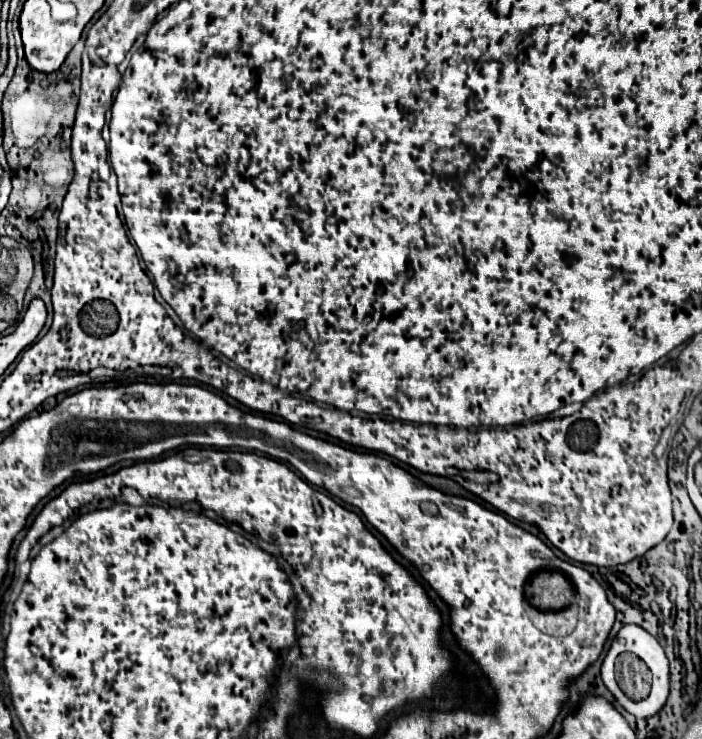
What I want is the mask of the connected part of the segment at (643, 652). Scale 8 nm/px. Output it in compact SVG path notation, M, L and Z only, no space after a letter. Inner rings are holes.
M626 625L626 627L622 627L620 629L620 633L616 635L616 639L614 639L614 643L612 643L612 647L610 647L610 651L608 651L608 655L604 657L604 663L602 663L602 681L604 681L604 685L606 685L606 689L614 695L614 699L628 711L628 713L632 713L634 717L638 717L638 719L648 719L648 717L654 717L664 705L666 705L666 699L668 699L668 693L670 693L670 671L668 671L668 659L666 659L666 655L664 655L664 649L660 647L660 643L648 633L648 631L644 631L642 627L638 627L638 625ZM620 653L632 653L632 655L636 655L636 657L640 657L646 665L648 665L648 669L650 669L650 673L652 673L652 691L650 691L650 695L646 697L646 699L642 699L642 701L630 701L622 691L620 691L620 687L618 687L618 683L616 683L616 679L614 679L614 661L616 661L616 657L620 655Z

